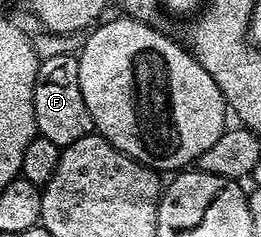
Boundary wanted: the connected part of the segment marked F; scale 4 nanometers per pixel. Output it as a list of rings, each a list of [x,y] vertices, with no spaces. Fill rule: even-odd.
[[[60,52],[57,56],[44,56],[36,71],[34,82],[34,118],[39,135],[50,138],[62,150],[69,148],[78,138],[93,131],[90,110],[82,102],[82,86],[78,86],[78,59]]]

